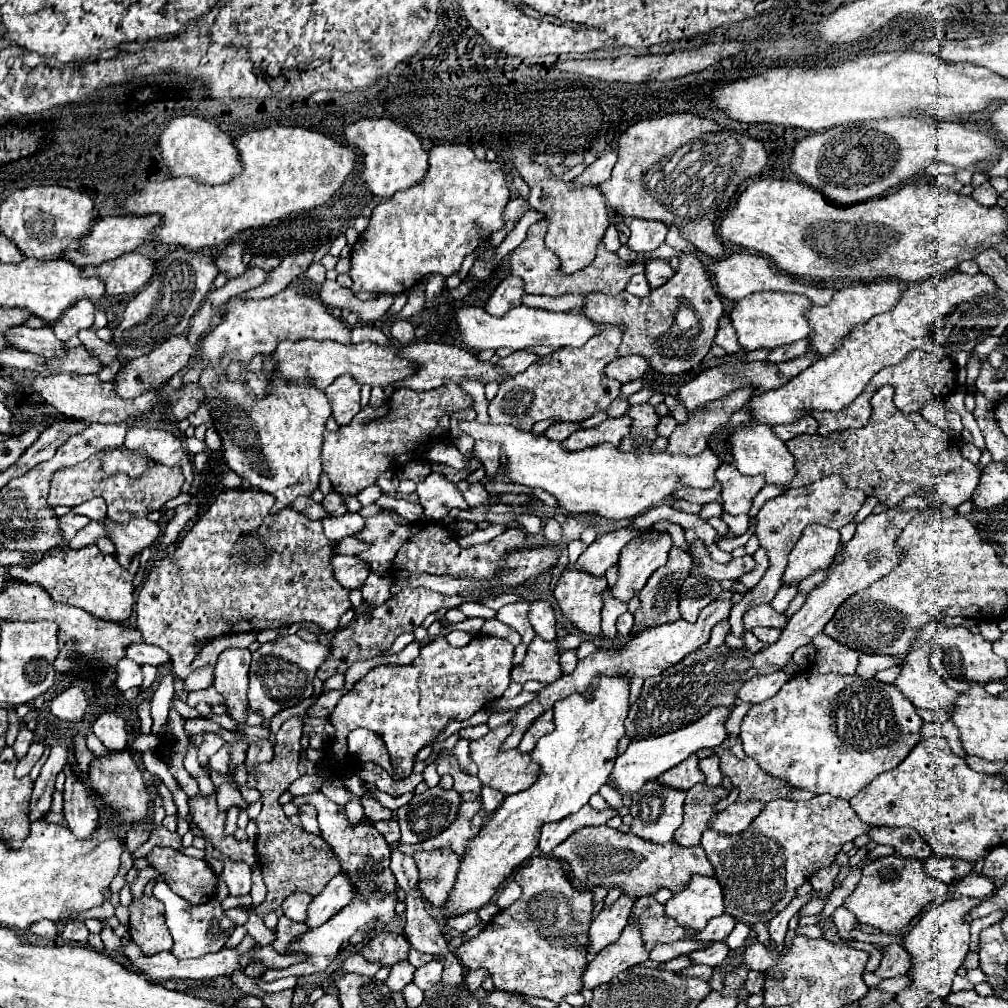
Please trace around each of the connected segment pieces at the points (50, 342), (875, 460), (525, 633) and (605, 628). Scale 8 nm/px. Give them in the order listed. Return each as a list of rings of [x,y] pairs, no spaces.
[[[26,325],[10,327],[4,331],[4,339],[20,351],[30,351],[40,357],[62,355],[64,351],[62,341],[54,339],[54,333],[50,331],[50,327],[42,327],[42,329],[30,329]]]
[[[884,385],[874,393],[870,400],[872,415],[868,425],[862,429],[834,431],[826,437],[822,437],[818,433],[814,433],[814,435],[802,433],[802,435],[796,435],[794,439],[786,441],[788,451],[794,455],[794,469],[796,469],[796,475],[788,487],[806,487],[806,485],[818,481],[820,477],[838,473],[850,487],[862,489],[866,495],[880,497],[880,501],[888,507],[894,507],[894,503],[898,503],[906,495],[912,495],[918,491],[924,493],[926,489],[930,493],[932,491],[936,493],[944,504],[954,509],[964,501],[968,501],[980,481],[980,471],[976,469],[976,465],[972,461],[964,459],[958,445],[944,431],[934,427],[926,417],[900,413],[894,407],[893,396],[894,387],[892,385]]]
[[[524,601],[524,603],[510,603],[510,605],[504,605],[498,613],[496,613],[496,619],[510,625],[512,629],[516,629],[520,635],[522,635],[522,641],[528,645],[532,641],[532,637],[536,635],[534,629],[530,627],[530,621],[528,621],[528,607],[530,607],[530,601]]]
[[[610,587],[602,591],[602,603],[604,603],[604,607],[602,607],[602,633],[606,639],[614,639],[616,637],[616,619],[622,613],[626,613],[626,603],[616,599],[610,591]]]

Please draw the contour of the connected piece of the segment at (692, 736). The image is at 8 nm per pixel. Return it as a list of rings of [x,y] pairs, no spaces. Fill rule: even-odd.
[[[712,709],[704,719],[698,719],[678,731],[666,733],[666,735],[658,735],[658,737],[650,737],[650,739],[642,739],[642,741],[632,741],[628,745],[628,749],[616,759],[616,765],[610,773],[612,777],[612,787],[618,791],[620,797],[624,795],[634,795],[644,783],[658,779],[664,771],[668,771],[670,767],[678,765],[680,761],[684,761],[688,755],[696,753],[698,749],[704,747],[718,747],[726,737],[726,729],[724,729],[724,721],[728,719],[730,711],[728,709]]]

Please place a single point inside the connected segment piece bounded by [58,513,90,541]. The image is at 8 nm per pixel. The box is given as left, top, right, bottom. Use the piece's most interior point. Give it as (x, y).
(70, 523)

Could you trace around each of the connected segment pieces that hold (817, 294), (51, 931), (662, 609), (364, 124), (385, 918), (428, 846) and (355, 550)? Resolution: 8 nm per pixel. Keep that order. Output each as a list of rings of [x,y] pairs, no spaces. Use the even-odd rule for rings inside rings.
[[[732,253],[726,259],[718,259],[706,265],[706,271],[714,277],[720,295],[724,295],[730,301],[740,301],[756,291],[782,291],[782,293],[800,293],[806,295],[814,305],[826,305],[830,303],[834,289],[826,289],[826,287],[808,287],[808,285],[800,285],[798,281],[794,281],[790,275],[786,273],[776,273],[774,267],[770,265],[770,261],[762,255],[752,255],[752,253]]]
[[[40,921],[40,923],[36,923],[34,927],[30,927],[30,931],[38,931],[36,935],[40,935],[40,937],[46,937],[46,939],[56,939],[56,929],[54,929],[54,923],[52,921]]]
[[[672,547],[668,555],[666,567],[654,571],[654,577],[648,579],[640,593],[640,609],[634,613],[634,627],[656,627],[664,623],[678,621],[678,591],[684,579],[688,577],[692,567],[690,555],[680,549]]]
[[[388,117],[356,121],[344,129],[344,139],[350,147],[360,151],[360,155],[364,155],[360,177],[374,195],[382,195],[388,199],[396,191],[420,183],[428,171],[428,153],[422,149],[418,137],[410,129],[398,125]]]
[[[376,887],[376,889],[374,889],[370,895],[366,895],[366,897],[354,897],[342,911],[338,911],[338,913],[336,913],[334,917],[330,917],[326,923],[322,923],[320,927],[310,927],[306,933],[298,935],[298,937],[290,943],[286,955],[304,955],[304,961],[298,961],[298,963],[286,967],[286,969],[266,969],[260,979],[262,979],[264,983],[270,983],[270,981],[276,981],[276,979],[282,979],[282,977],[290,977],[290,975],[302,977],[302,975],[312,975],[312,973],[326,971],[326,969],[332,965],[332,961],[338,957],[338,953],[340,953],[340,949],[342,949],[342,943],[348,941],[354,933],[358,933],[360,929],[364,929],[366,925],[372,925],[372,923],[376,925],[376,929],[388,925],[388,923],[394,919],[394,915],[396,915],[396,911],[394,911],[396,903],[398,903],[398,891],[384,893],[382,887]]]
[[[476,815],[470,821],[464,819],[456,819],[448,829],[444,829],[442,833],[438,833],[432,839],[426,839],[422,843],[405,844],[400,843],[400,851],[409,855],[414,855],[416,851],[432,851],[432,849],[442,849],[442,847],[450,847],[456,855],[464,855],[466,845],[474,839],[476,833],[480,833],[484,825],[484,819],[480,815]]]
[[[348,537],[348,539],[344,539],[344,541],[340,541],[340,543],[334,543],[336,545],[336,553],[342,553],[342,555],[358,555],[360,551],[364,551],[368,545],[366,543],[362,543],[360,539],[356,539],[356,537]]]

